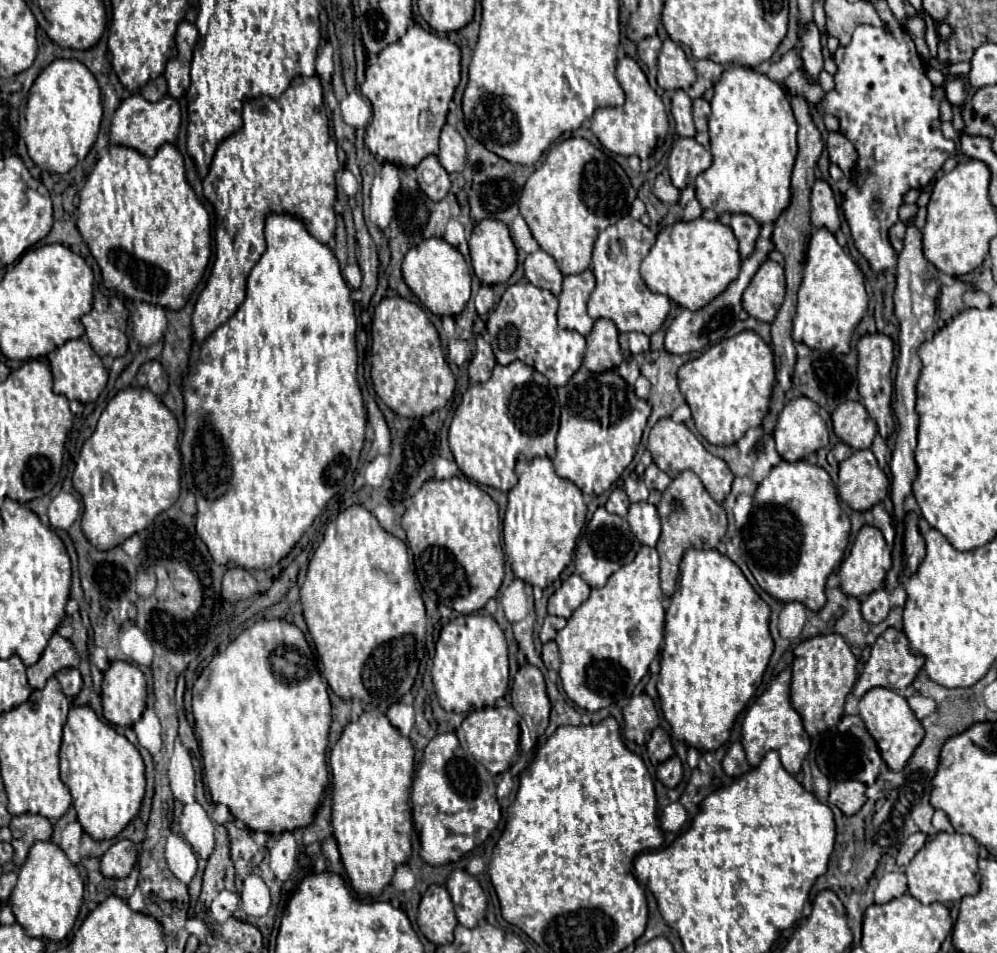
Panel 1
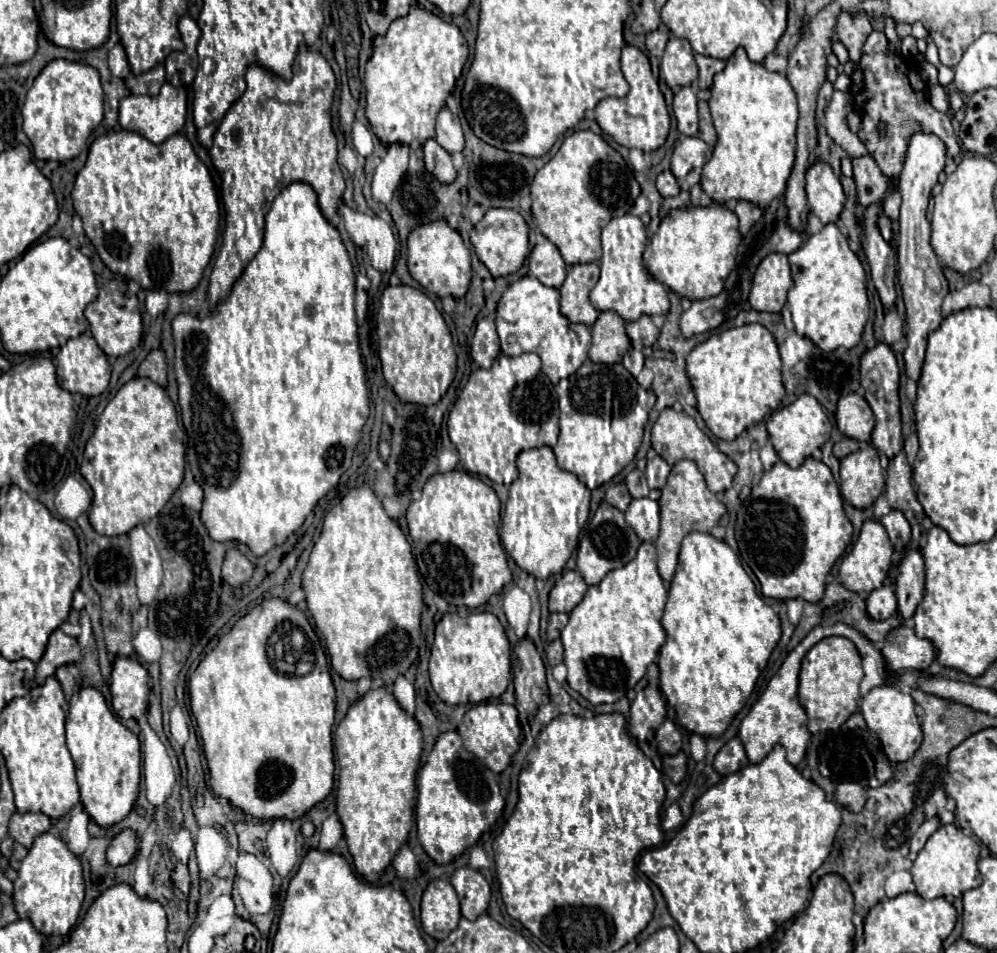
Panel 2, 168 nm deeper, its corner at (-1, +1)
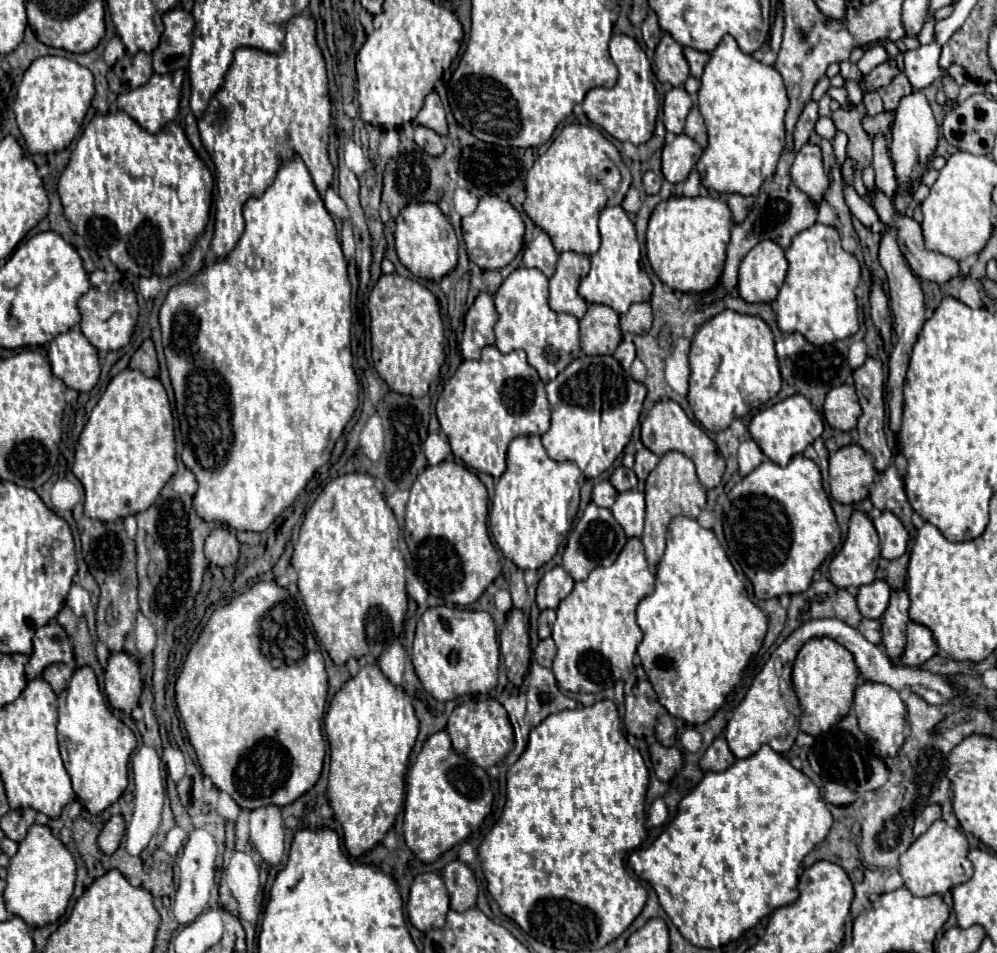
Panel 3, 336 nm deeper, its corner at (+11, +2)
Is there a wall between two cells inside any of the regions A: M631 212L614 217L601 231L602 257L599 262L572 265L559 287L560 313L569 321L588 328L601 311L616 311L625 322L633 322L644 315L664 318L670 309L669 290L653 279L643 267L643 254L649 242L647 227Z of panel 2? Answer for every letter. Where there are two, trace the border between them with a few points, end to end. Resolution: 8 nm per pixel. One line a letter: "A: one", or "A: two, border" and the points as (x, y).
A: two, border (598, 263), (599, 275), (589, 291), (588, 298), (591, 304), (599, 311)

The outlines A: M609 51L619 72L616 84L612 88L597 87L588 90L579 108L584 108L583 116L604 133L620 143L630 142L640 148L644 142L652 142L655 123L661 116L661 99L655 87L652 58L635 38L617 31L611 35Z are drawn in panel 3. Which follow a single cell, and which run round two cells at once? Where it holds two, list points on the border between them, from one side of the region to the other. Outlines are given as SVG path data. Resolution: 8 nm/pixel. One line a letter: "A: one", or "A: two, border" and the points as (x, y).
A: one

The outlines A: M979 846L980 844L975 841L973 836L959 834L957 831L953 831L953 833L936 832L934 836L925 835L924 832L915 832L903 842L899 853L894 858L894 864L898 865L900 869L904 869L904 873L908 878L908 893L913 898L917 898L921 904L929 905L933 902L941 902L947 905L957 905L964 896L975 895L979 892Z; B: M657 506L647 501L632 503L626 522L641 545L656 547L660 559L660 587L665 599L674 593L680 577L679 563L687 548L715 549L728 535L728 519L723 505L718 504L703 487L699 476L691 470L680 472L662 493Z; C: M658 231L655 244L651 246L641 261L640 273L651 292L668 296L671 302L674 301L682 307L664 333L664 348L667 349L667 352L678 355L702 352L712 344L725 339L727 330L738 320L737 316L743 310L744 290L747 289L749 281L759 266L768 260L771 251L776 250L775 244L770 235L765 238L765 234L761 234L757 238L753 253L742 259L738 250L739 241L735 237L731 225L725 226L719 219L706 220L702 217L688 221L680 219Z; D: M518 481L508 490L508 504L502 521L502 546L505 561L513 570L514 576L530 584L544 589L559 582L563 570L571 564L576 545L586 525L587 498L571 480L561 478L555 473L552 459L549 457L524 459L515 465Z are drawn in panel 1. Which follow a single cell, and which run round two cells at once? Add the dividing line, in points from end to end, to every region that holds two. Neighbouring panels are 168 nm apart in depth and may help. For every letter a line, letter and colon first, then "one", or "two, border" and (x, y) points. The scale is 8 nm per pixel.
A: two, border (928, 836), (916, 853), (904, 869)
B: two, border (656, 506), (660, 523), (656, 546)
C: two, border (742, 259), (736, 277), (724, 290), (696, 310), (682, 307)
D: one

